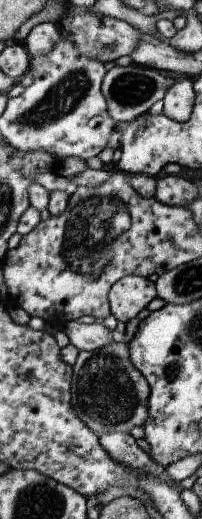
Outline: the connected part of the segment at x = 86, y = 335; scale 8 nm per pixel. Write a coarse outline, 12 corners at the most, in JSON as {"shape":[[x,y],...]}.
{"shape":[[72,321],[63,329],[80,353],[100,350],[119,338],[98,323]]}

